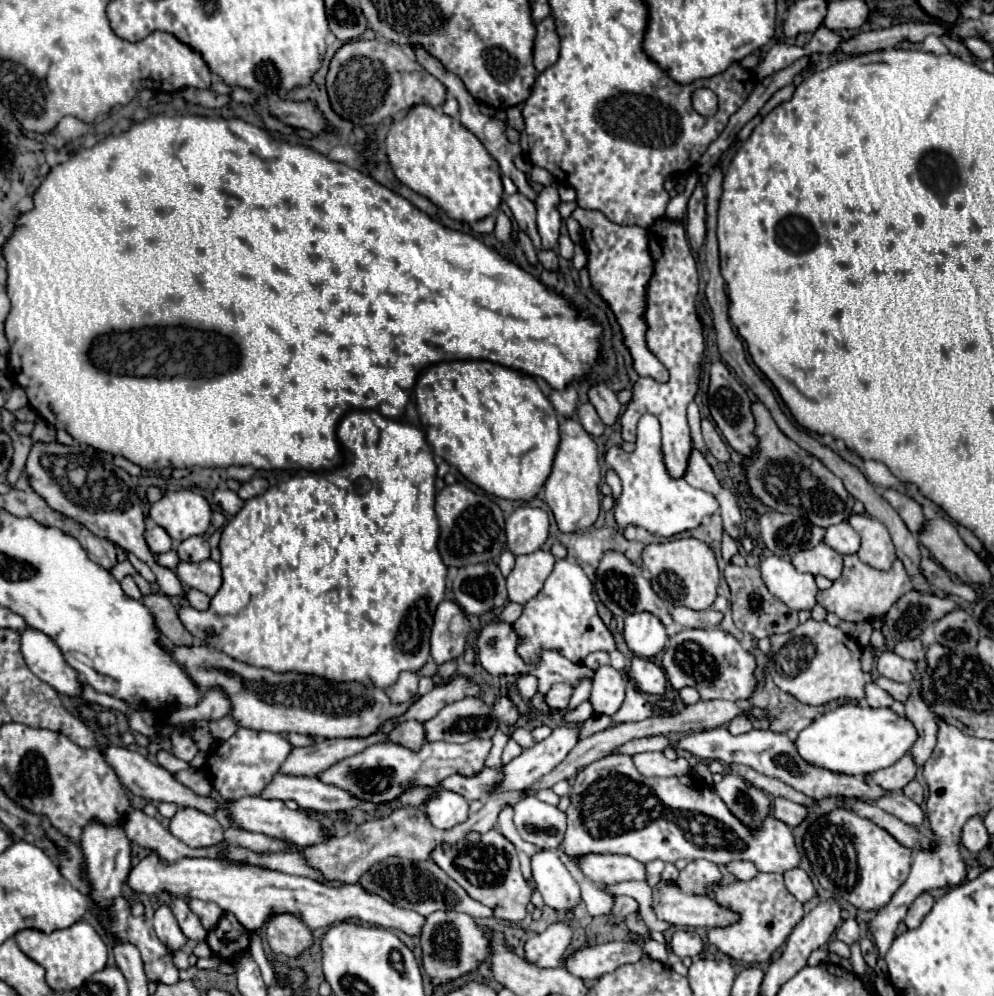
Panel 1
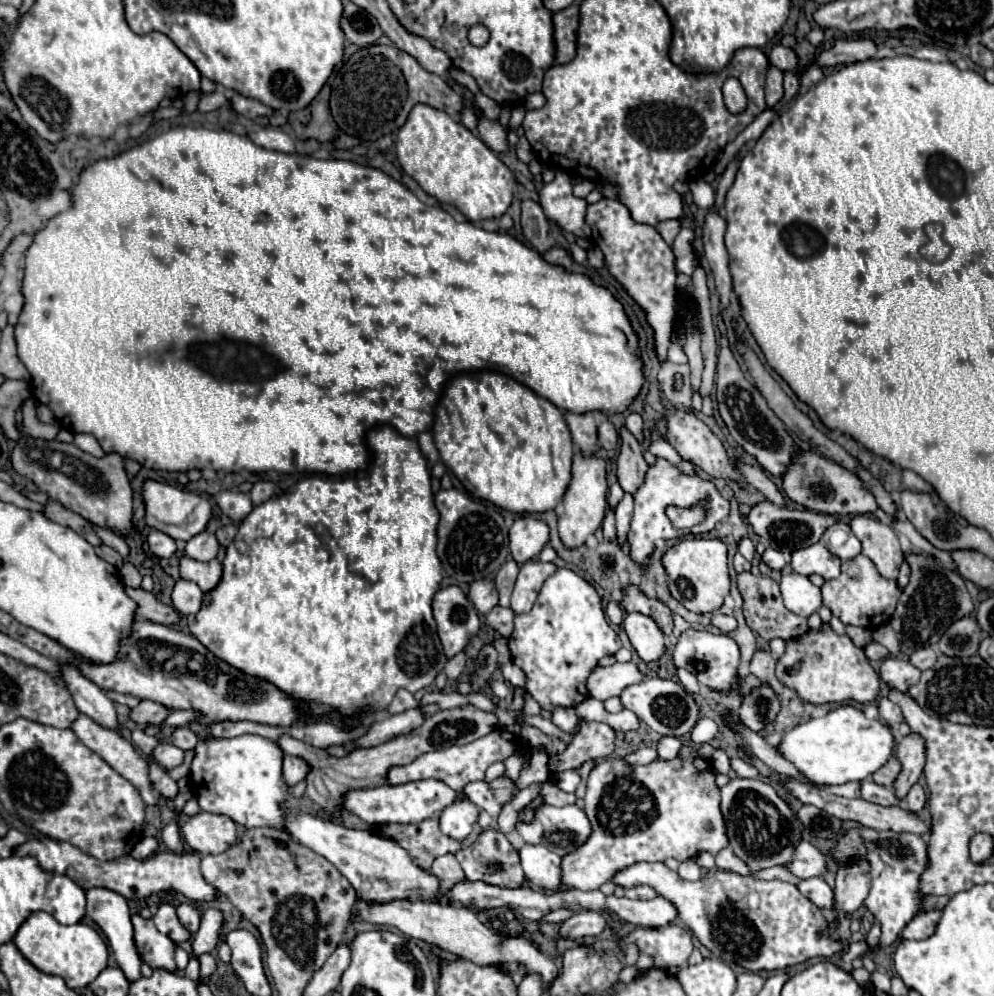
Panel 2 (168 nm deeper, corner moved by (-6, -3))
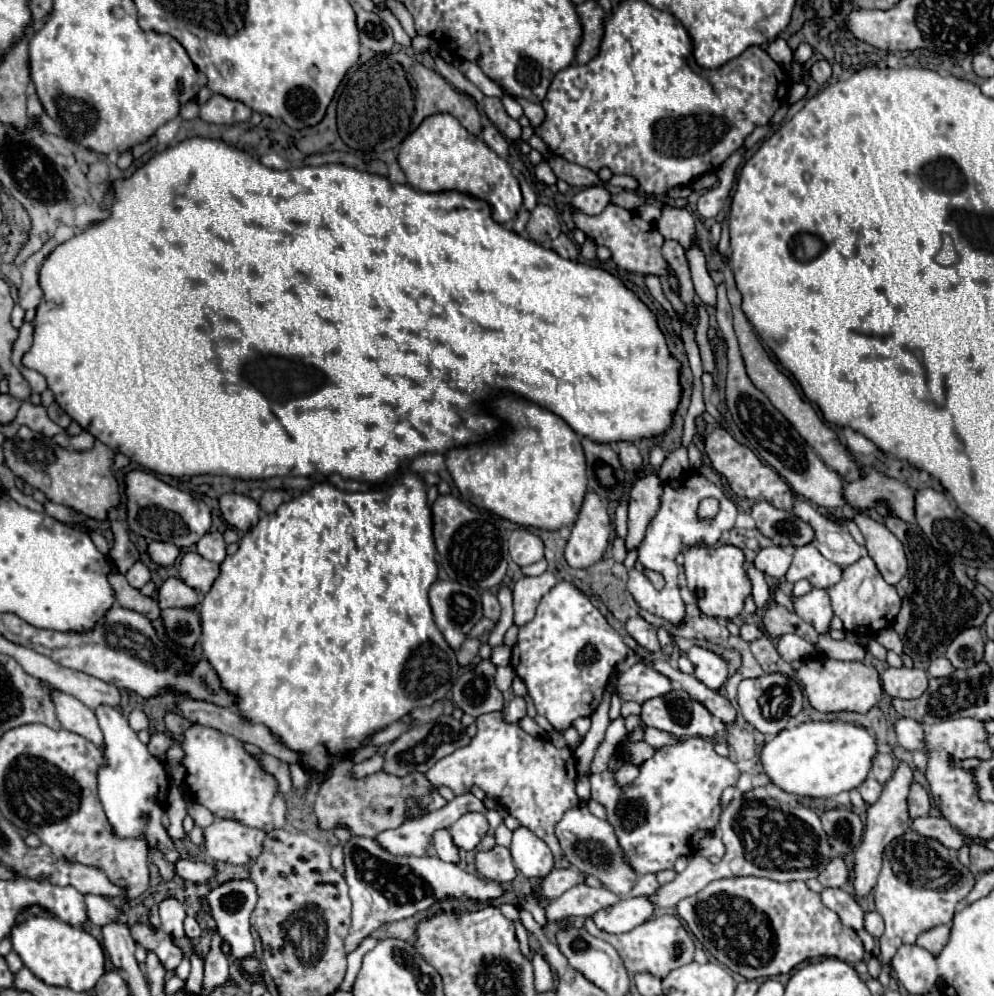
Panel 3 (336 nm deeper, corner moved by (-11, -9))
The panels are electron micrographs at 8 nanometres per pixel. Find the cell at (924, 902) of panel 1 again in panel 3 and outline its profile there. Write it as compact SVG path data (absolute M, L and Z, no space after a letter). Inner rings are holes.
M947 925L933 927L933 929L929 929L929 931L925 931L925 933L919 935L917 945L923 947L923 949L927 949L931 955L937 957L943 951L943 947L947 945L947 941L949 941L949 933L951 933L951 929Z

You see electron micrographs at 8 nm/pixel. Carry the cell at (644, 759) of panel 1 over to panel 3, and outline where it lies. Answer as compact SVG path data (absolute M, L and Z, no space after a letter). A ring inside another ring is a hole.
M625 763L623 767L619 767L615 771L613 777L615 777L615 783L617 785L629 785L637 775L639 775L639 769L635 765L631 765L631 763Z

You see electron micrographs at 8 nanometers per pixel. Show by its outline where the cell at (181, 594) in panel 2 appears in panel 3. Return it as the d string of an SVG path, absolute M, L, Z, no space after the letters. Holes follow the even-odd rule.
M169 577L157 589L157 603L161 609L165 609L165 607L195 607L197 593L189 585L185 585L181 579Z

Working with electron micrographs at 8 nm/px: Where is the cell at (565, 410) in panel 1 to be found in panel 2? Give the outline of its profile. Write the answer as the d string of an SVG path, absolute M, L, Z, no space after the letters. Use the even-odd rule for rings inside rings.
M566 411L564 419L568 423L568 429L572 433L574 443L582 449L584 455L592 455L592 453L600 451L600 445L596 439L596 421L594 421L592 413L574 415L574 413Z

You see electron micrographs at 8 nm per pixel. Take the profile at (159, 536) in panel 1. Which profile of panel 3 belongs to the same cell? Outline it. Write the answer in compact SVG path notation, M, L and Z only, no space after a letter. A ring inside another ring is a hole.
M151 541L149 543L149 557L153 563L161 565L161 567L169 567L177 561L179 557L179 549L171 543L161 543L161 541Z

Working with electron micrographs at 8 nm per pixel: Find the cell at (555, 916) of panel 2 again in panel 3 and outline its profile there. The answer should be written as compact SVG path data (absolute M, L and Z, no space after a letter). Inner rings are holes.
M661 915L661 917L655 917L655 919L649 919L645 921L643 925L635 927L633 931L627 931L627 933L621 933L621 935L611 935L611 933L603 933L595 921L591 917L585 919L585 929L611 943L617 953L621 955L625 967L629 973L651 973L659 979L663 979L669 971L677 969L677 967L683 967L687 963L693 961L693 953L695 953L695 943L691 939L691 935L687 933L687 929L681 925L681 921L675 917L675 915Z

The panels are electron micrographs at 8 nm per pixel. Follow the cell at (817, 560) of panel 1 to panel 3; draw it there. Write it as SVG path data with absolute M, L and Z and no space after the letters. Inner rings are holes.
M807 543L793 551L793 563L785 575L789 583L807 579L813 587L829 589L841 579L841 567L825 559L813 543Z

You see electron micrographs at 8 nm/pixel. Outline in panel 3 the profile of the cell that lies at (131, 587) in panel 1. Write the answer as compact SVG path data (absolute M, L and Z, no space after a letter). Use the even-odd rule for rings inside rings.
M137 561L137 563L125 573L125 577L127 577L127 581L129 581L131 587L141 589L141 587L151 579L151 573L149 573L149 569L147 569L141 561Z

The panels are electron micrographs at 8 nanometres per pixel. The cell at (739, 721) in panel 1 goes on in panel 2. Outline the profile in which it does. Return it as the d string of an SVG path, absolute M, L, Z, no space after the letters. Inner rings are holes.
M762 685L744 697L738 715L742 725L746 725L750 731L760 733L768 723L774 721L778 709L780 709L780 701L776 693L768 685Z

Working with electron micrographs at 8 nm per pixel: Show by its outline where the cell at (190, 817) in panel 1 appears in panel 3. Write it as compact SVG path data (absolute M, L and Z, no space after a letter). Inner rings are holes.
M215 819L205 829L205 849L215 861L231 865L247 865L263 851L267 833L263 829L251 829L231 819Z

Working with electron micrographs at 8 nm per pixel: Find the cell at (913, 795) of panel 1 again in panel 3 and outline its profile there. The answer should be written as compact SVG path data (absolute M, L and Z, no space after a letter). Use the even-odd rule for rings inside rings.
M911 783L907 803L909 803L909 817L911 817L911 819L915 819L915 817L925 817L925 815L929 813L929 809L931 809L929 793L927 793L919 783Z

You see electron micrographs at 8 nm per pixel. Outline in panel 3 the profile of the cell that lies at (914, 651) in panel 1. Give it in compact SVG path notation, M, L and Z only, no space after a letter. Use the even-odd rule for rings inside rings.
M939 657L939 659L931 661L931 665L929 665L929 675L931 675L931 677L947 677L947 675L951 675L953 671L955 671L955 669L953 669L951 661L947 661L947 657Z

